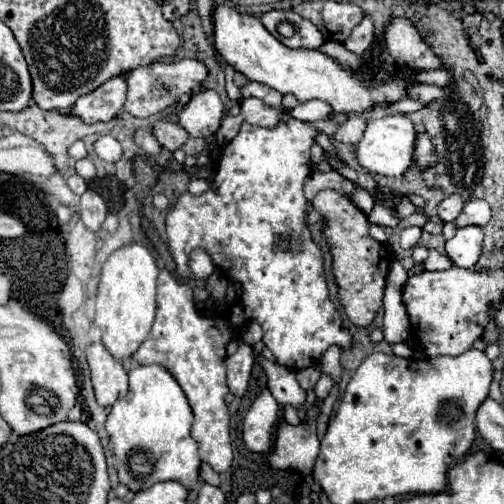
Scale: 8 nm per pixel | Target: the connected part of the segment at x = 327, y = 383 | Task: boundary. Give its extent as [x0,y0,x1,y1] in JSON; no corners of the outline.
[314,374,332,400]

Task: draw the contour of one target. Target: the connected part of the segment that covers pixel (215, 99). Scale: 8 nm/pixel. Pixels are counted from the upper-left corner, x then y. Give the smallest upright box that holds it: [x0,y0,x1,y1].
[180,90,224,136]

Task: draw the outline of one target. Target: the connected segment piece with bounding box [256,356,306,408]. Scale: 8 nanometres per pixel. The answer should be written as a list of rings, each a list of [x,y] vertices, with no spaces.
[[[260,356],[256,360],[266,370],[268,390],[276,398],[276,402],[282,404],[282,406],[292,404],[294,408],[300,408],[304,398],[306,398],[306,392],[300,388],[294,372],[290,368],[286,368],[286,366],[280,366],[280,364],[274,364],[274,362],[266,360],[264,356]]]

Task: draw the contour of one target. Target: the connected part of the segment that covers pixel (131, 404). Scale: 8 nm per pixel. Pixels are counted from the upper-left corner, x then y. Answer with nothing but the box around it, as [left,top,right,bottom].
[106,364,198,490]

